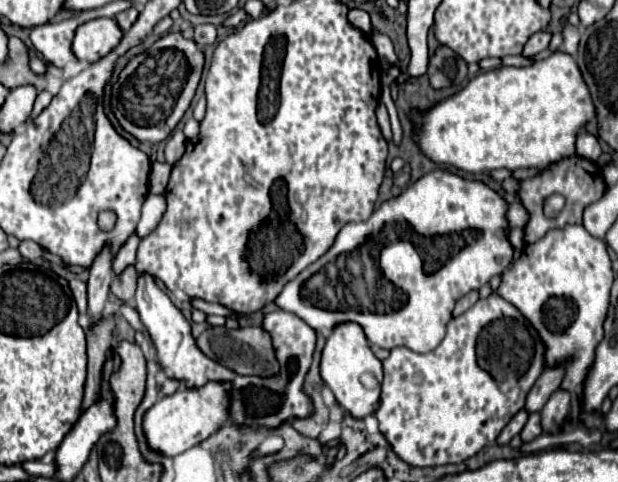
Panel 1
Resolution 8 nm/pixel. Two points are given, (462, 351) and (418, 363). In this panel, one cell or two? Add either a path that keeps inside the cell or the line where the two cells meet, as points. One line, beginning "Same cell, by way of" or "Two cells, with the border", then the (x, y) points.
Same cell, by way of (451, 365)

